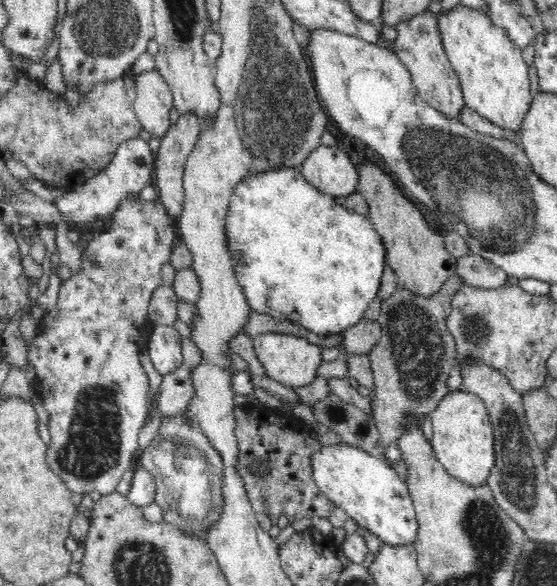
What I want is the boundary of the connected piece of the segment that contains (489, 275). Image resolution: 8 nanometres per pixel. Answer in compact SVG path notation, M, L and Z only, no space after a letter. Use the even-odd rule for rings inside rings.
M472 253L462 255L457 259L456 274L462 278L463 283L483 288L499 288L506 285L508 280L508 274L493 260Z

